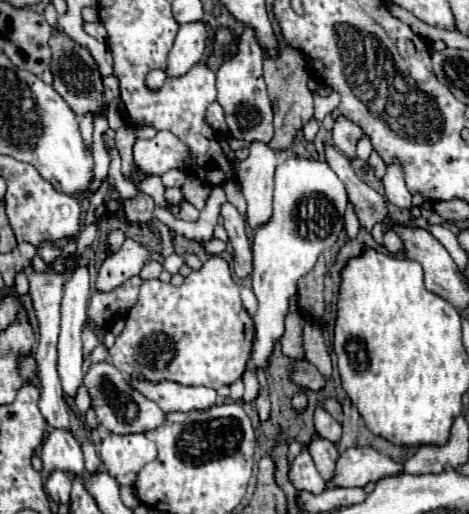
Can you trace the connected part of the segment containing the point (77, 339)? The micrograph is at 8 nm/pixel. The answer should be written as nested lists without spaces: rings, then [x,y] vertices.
[[[78,266],[74,274],[68,278],[64,286],[64,298],[62,298],[62,324],[60,324],[60,340],[58,340],[58,374],[62,380],[62,388],[68,396],[74,396],[78,386],[82,384],[82,328],[86,324],[86,306],[90,298],[90,276],[88,270]]]

